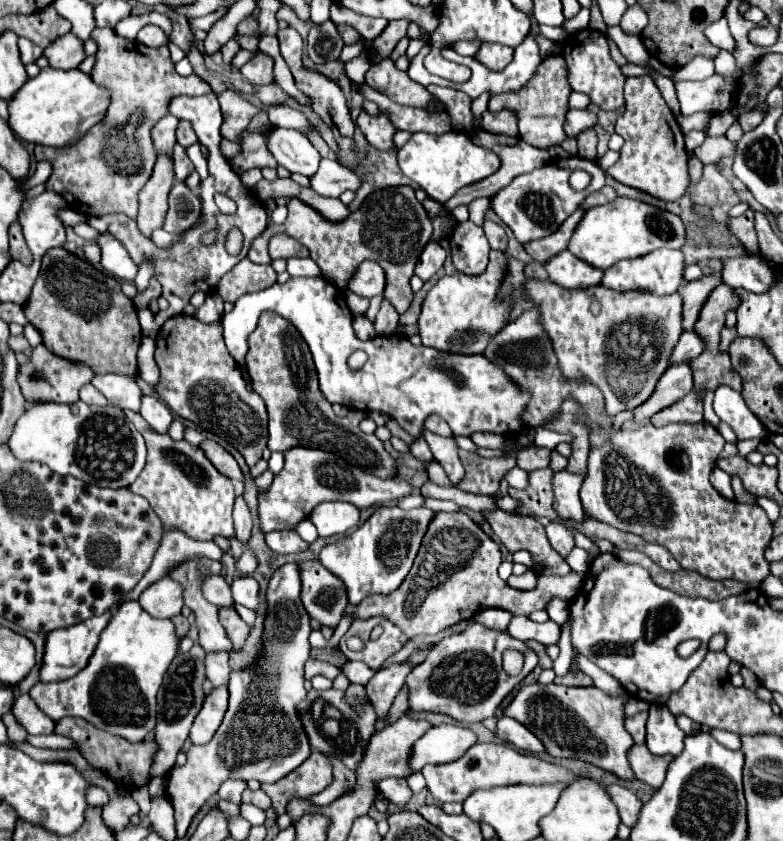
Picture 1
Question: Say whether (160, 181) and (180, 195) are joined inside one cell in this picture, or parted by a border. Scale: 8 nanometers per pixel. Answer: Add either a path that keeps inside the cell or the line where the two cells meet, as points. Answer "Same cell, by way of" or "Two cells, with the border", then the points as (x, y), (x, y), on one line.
Two cells, with the border (162, 228), (168, 210), (168, 195), (169, 192), (173, 189), (174, 183), (176, 183), (176, 181)

